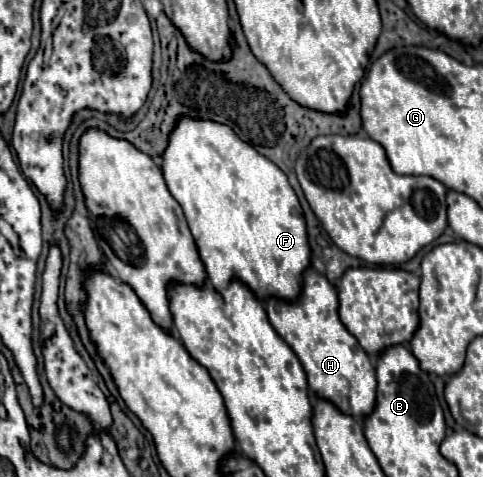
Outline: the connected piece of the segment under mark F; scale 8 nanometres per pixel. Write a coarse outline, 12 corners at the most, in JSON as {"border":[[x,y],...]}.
{"border":[[181,114],[161,168],[207,282],[297,298],[301,204],[227,124]]}

